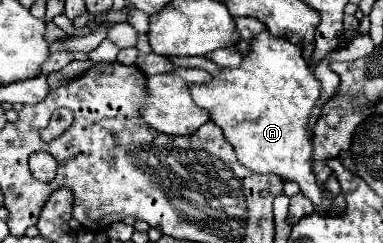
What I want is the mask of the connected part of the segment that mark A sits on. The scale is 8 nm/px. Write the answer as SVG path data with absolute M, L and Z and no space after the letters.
M263 31L253 37L249 51L237 69L221 69L209 83L191 83L193 101L205 109L235 149L237 161L255 173L275 173L295 181L315 207L329 211L333 197L315 181L311 171L313 141L307 133L309 113L319 97L321 83L301 57L301 45L277 39Z

